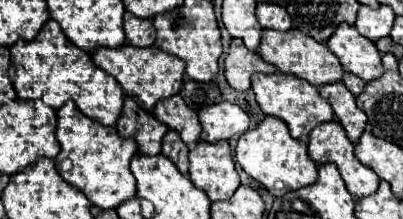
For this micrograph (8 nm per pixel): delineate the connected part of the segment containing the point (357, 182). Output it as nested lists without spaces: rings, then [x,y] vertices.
[[[335,120],[317,126],[317,130],[309,134],[309,156],[317,164],[335,162],[347,190],[355,200],[373,194],[379,186],[379,176],[357,160],[353,142],[347,138],[343,126]]]

